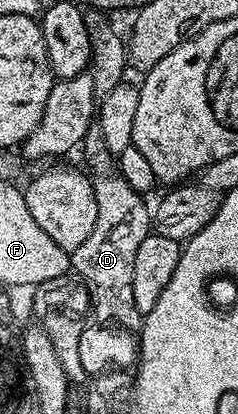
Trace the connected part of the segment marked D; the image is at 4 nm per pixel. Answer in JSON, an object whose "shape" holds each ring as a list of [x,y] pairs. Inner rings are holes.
{"shape":[[[96,125],[90,127],[82,144],[82,152],[88,156],[92,184],[94,186],[94,198],[97,203],[96,223],[93,225],[93,233],[88,239],[74,249],[71,254],[71,266],[77,276],[80,276],[90,291],[90,300],[93,316],[100,321],[113,321],[127,328],[137,328],[142,321],[142,314],[135,309],[135,301],[132,299],[132,271],[134,270],[136,251],[152,229],[152,213],[149,206],[145,205],[145,198],[135,192],[130,184],[116,172],[116,167],[107,145],[103,141],[103,133]]]}

